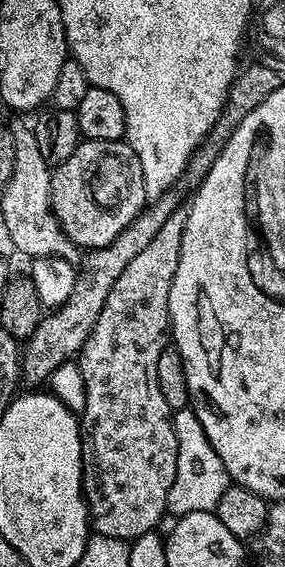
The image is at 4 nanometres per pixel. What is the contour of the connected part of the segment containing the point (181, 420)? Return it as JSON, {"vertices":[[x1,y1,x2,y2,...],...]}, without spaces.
{"vertices":[[179,408,173,413,176,430,176,478,172,478,172,490,168,490,167,513,177,518,196,514,197,512,214,512,224,490,232,481,224,470,224,462,220,462,220,454,212,450,212,442,208,442,208,434,204,434,204,426,200,426,200,418,196,418,193,408]]}

